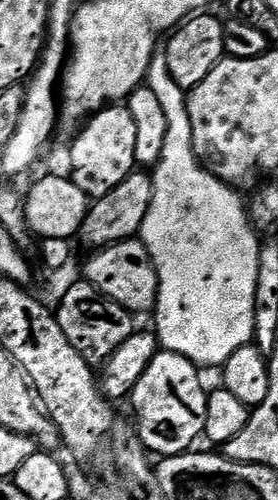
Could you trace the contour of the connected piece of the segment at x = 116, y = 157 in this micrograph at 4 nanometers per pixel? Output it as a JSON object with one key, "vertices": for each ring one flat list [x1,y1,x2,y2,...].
{"vertices":[[108,105,102,111,96,111,90,119,82,124,83,132,71,143,71,171,69,177,94,201,105,197,105,193,113,193,125,177,129,177,137,169,137,121,133,121,133,113,125,105]]}

